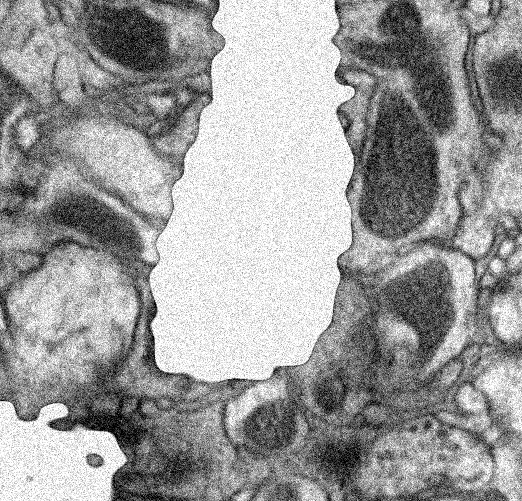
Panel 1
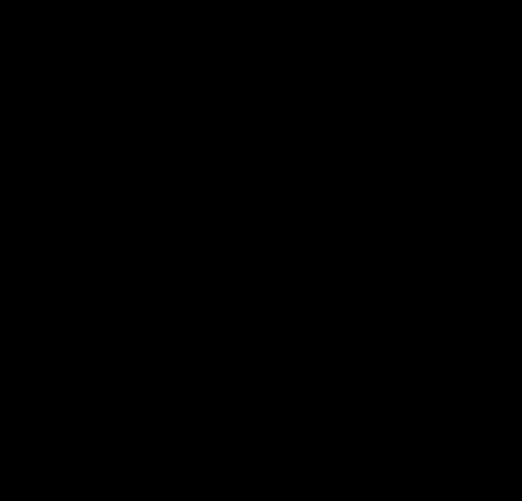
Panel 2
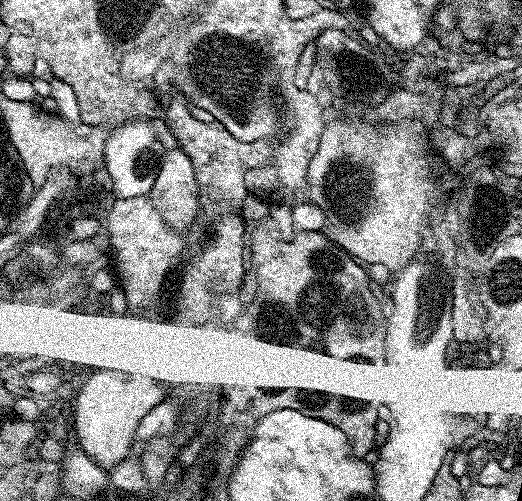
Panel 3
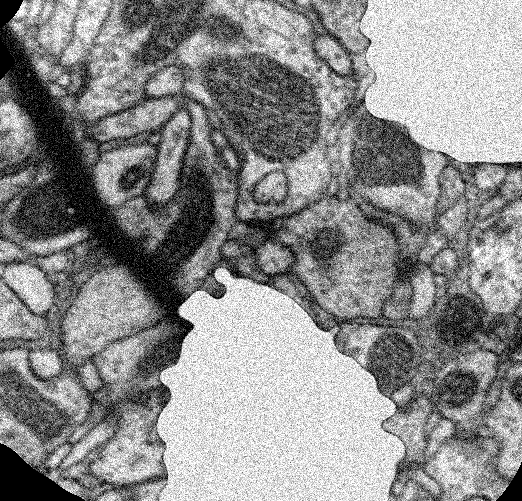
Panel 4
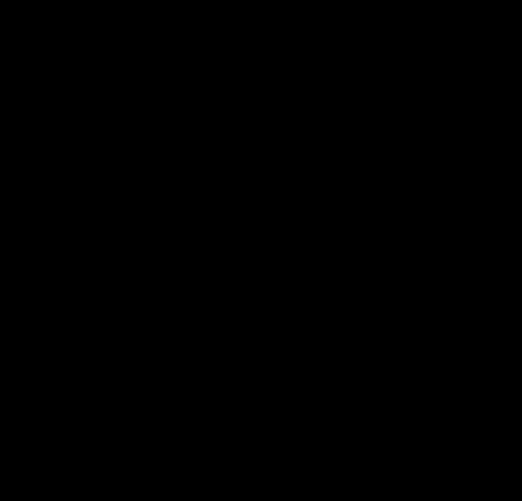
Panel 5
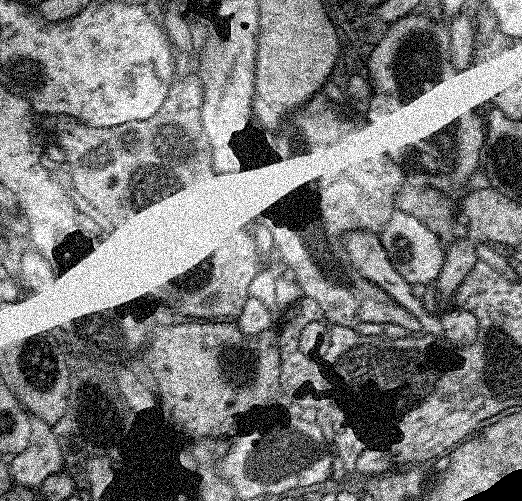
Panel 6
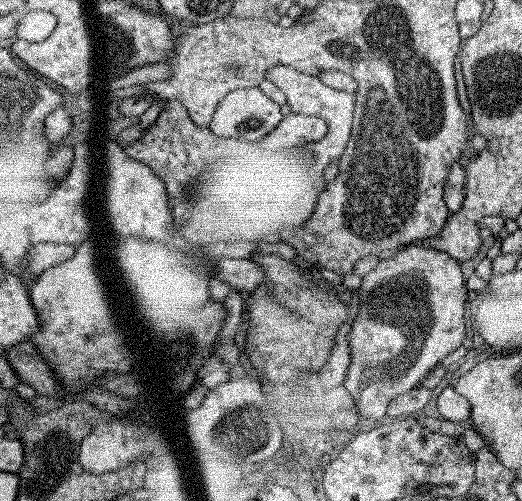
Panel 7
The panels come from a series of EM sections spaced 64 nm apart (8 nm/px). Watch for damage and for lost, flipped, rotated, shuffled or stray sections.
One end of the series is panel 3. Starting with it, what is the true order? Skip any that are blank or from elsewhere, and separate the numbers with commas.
3, 6, 4, 1, 7

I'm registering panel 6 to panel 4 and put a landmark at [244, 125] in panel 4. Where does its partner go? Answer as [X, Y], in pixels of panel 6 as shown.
[381, 353]

